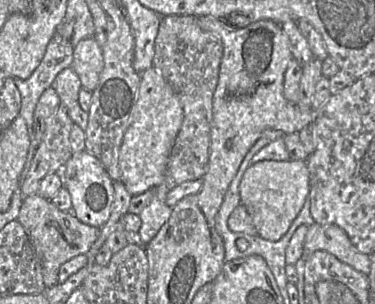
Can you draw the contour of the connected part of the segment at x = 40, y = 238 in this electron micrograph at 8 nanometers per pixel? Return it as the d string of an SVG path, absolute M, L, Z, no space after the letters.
M39 194L23 199L17 219L25 229L41 261L46 288L51 288L59 283L60 266L80 254L86 254L100 233L100 228L84 224L72 211L61 211L51 200Z

